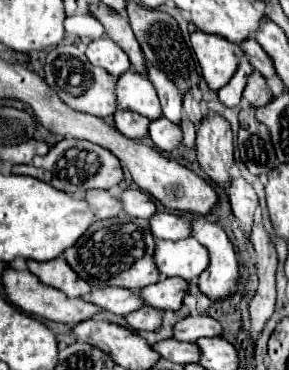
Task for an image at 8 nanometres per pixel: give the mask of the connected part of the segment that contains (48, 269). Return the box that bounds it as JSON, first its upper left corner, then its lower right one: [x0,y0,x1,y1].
[26,257,90,297]

